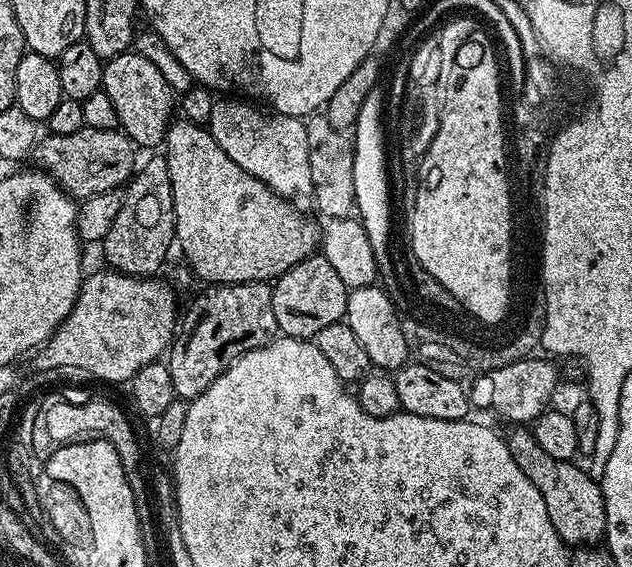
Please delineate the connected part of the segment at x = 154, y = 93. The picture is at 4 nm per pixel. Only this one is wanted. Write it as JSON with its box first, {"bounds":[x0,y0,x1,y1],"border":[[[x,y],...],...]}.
{"bounds":[101,50,176,147],"border":[[[129,50],[105,61],[101,89],[110,98],[118,114],[121,131],[137,147],[159,147],[171,124],[176,96],[161,68],[150,58]]]}

